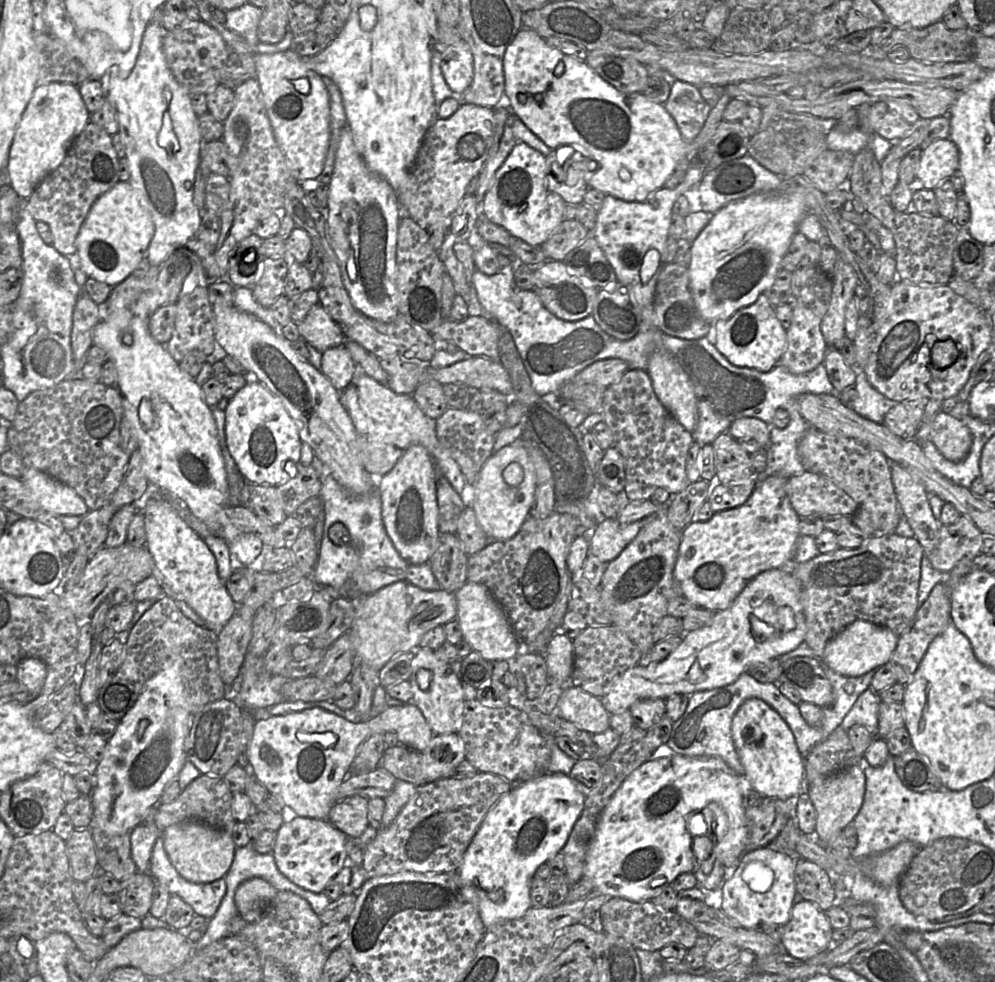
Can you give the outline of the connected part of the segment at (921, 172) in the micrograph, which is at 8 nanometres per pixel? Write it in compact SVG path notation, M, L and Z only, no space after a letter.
M947 138L926 142L916 175L917 187L935 189L959 169L959 150Z

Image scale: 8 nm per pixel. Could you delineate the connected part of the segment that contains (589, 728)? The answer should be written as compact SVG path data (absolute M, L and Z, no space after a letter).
M570 684L561 695L553 715L590 734L600 734L610 727L611 715L602 705L600 698Z

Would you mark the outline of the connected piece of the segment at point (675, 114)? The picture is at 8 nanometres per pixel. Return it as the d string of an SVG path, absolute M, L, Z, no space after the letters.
M678 80L672 84L664 107L677 123L682 138L688 143L699 135L712 109L697 86Z

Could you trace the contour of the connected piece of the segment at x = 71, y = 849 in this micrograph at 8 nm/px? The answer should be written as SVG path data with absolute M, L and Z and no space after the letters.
M90 828L74 829L65 842L74 880L86 882L99 873L95 843Z

